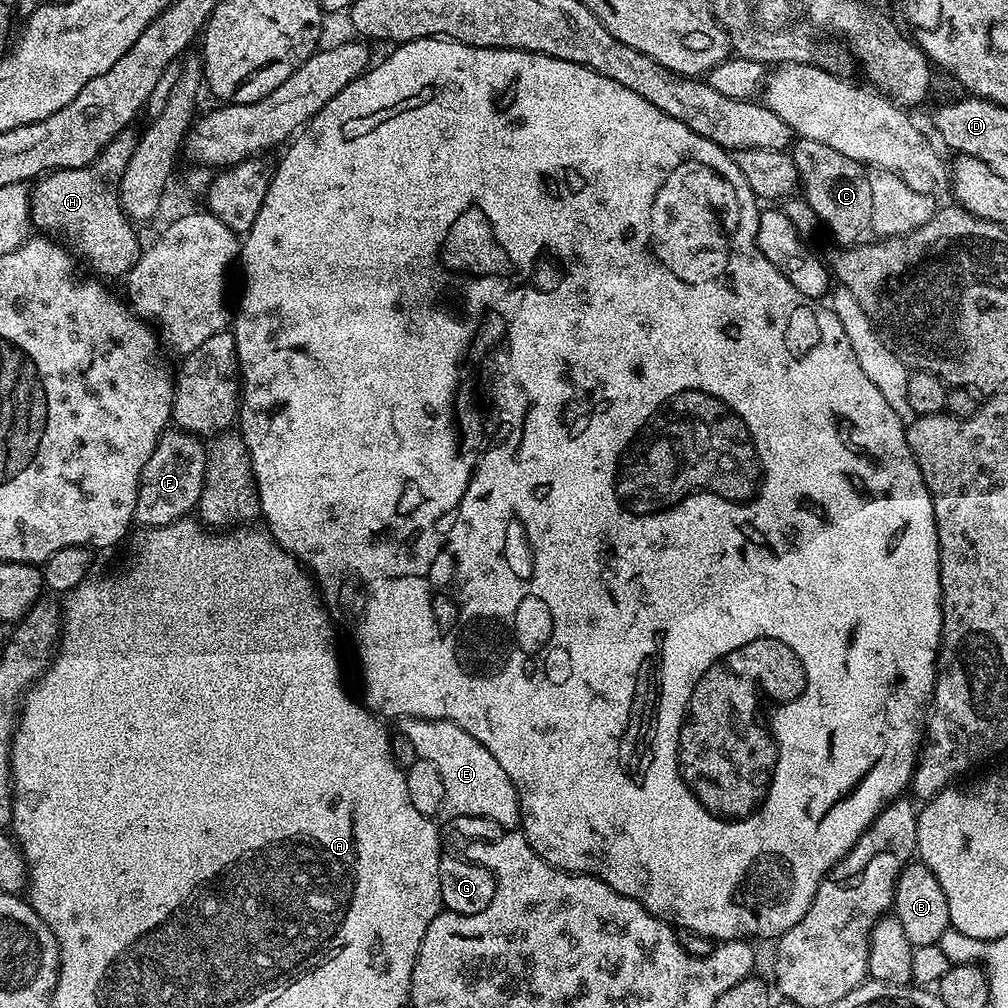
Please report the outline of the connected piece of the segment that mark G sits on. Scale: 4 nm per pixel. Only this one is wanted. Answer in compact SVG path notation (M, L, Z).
M455 816L446 823L447 826L442 830L439 864L439 889L442 890L443 907L449 912L460 913L463 916L481 913L493 901L496 877L491 869L464 857L462 849L473 842L492 843L501 836L504 828L492 819L474 816Z

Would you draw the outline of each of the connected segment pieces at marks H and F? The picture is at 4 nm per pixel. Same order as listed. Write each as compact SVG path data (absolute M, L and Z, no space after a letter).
M135 131L119 132L85 168L57 168L39 177L30 192L31 227L44 234L61 232L77 253L80 251L86 259L93 260L108 276L127 273L142 251L142 243L132 229L133 221L125 216L120 205L119 185L137 139Z
M179 430L165 431L156 444L154 454L146 458L146 466L140 475L136 499L137 525L144 528L161 528L176 520L183 520L197 507L206 474L206 444L199 436Z

